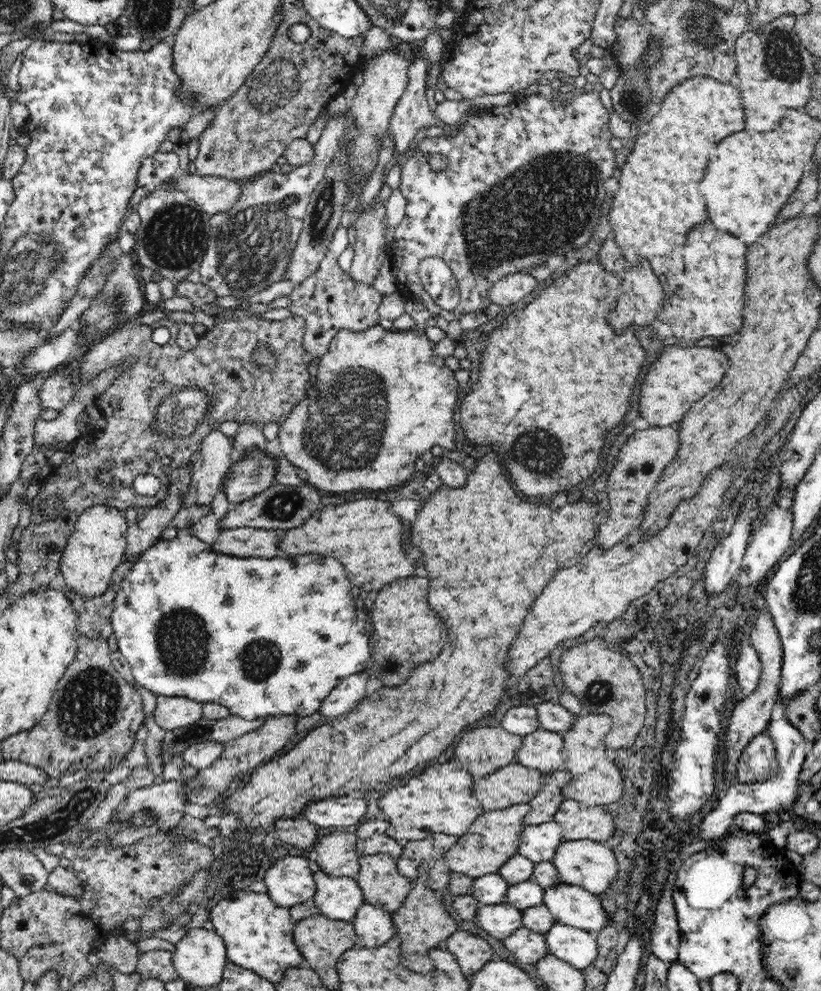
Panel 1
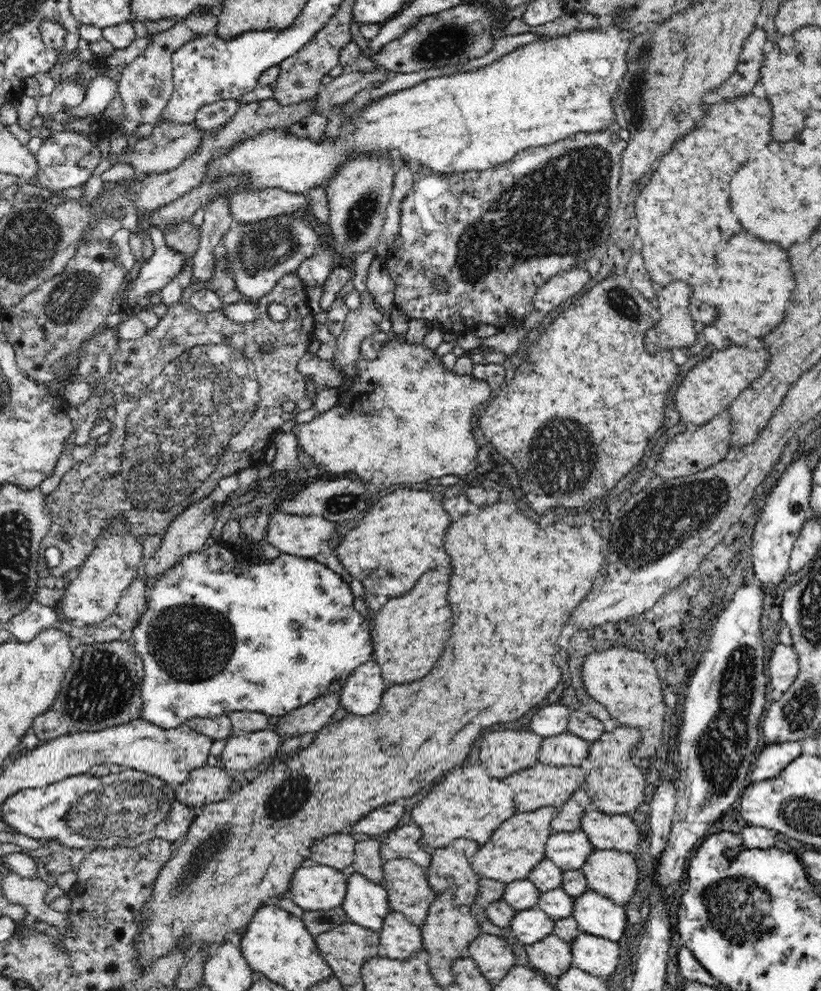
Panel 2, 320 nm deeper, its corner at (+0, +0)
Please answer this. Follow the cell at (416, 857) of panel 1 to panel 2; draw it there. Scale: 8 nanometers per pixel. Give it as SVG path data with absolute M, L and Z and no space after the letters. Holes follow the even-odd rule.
M458 839L450 843L447 848L434 849L431 852L430 864L425 868L426 878L430 886L439 893L451 893L456 899L456 904L466 909L478 900L479 876L472 869L472 859L479 852L480 844L472 839Z

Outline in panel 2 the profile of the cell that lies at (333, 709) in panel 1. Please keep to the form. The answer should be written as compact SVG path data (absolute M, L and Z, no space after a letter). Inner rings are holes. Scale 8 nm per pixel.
M370 659L352 672L339 691L341 707L350 714L373 714L380 706L380 698L386 690L384 684L380 665Z

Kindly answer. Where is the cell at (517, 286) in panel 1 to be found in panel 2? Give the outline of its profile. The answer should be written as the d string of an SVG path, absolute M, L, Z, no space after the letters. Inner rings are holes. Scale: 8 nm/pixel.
M576 268L550 276L546 280L547 282L539 287L539 292L532 299L534 309L543 313L552 312L562 302L566 302L568 298L582 292L586 288L586 284L592 280L592 277L593 275L586 272L584 268Z

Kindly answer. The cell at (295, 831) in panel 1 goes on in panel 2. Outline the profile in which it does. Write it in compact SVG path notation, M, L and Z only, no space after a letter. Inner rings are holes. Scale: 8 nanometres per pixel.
M336 832L332 836L320 838L320 842L311 848L309 859L318 865L328 865L342 870L354 862L356 843L357 841L348 833Z

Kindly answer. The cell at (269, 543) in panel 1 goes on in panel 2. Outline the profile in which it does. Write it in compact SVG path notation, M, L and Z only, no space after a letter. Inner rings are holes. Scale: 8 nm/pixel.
M280 511L270 514L266 538L281 553L299 557L314 557L328 544L339 524L322 516L296 515Z

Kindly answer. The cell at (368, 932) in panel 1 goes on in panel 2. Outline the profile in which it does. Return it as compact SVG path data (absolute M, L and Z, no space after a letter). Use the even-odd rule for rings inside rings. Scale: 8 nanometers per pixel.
M391 911L380 928L382 955L396 960L406 960L424 950L422 931L404 914Z

